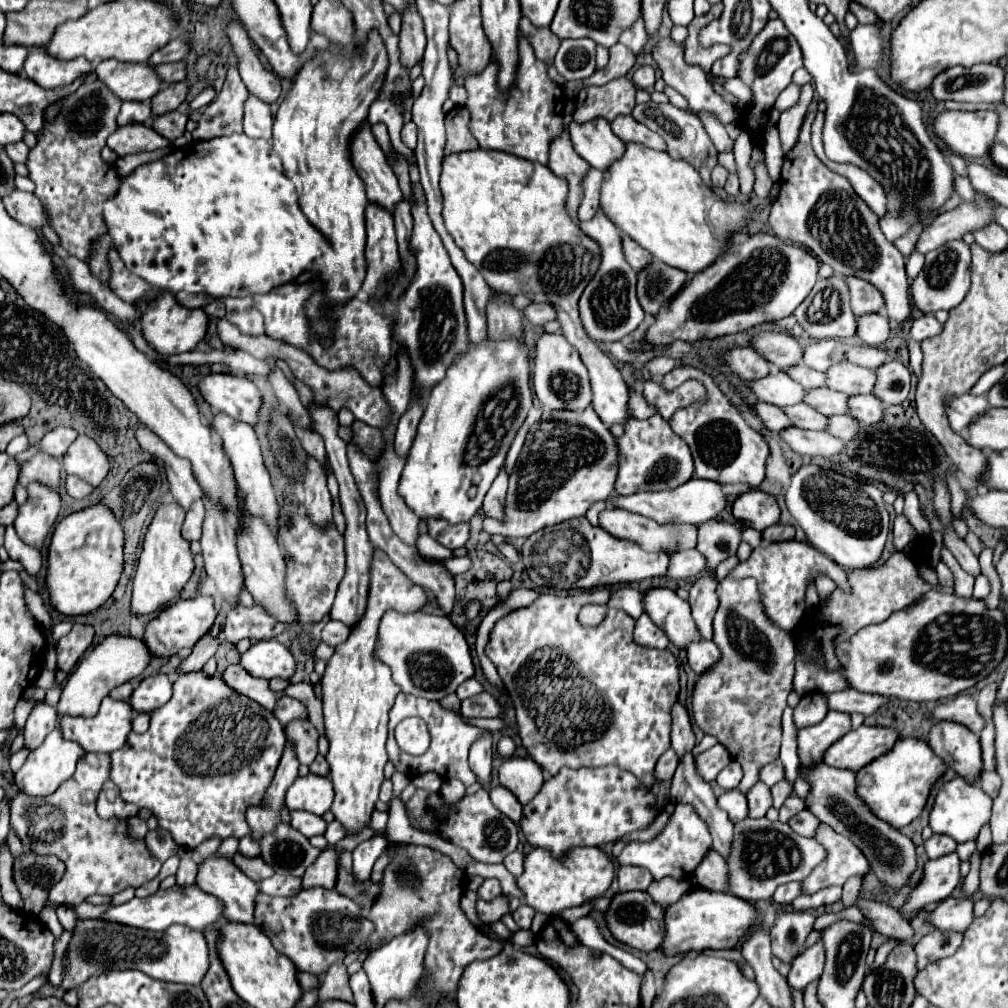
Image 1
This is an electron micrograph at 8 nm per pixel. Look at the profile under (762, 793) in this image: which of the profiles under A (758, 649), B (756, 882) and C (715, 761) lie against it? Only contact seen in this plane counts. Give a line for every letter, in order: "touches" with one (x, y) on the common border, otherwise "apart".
A: touches (751, 786)
B: touches (756, 818)
C: apart

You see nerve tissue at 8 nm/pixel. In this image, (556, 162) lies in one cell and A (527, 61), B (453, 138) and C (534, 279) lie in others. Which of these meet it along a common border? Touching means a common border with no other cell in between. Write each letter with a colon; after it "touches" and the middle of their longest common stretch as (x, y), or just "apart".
A: touches (553, 138)
B: apart
C: touches (567, 194)

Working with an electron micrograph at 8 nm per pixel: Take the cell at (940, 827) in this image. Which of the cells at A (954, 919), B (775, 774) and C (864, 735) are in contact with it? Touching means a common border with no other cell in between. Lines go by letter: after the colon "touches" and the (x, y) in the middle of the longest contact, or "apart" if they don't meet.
A: apart
B: apart
C: apart

